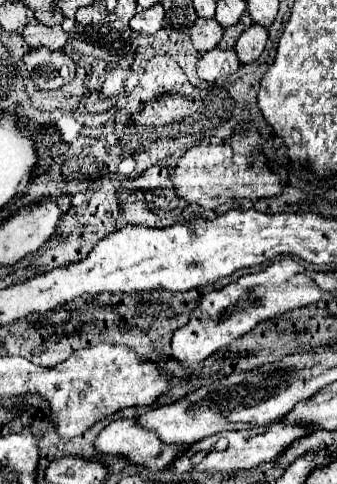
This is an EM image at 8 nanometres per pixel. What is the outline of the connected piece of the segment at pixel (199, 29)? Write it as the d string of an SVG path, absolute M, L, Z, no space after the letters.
M197 18L195 26L191 30L191 42L203 54L203 52L207 52L219 44L221 34L223 34L223 26L217 20Z

